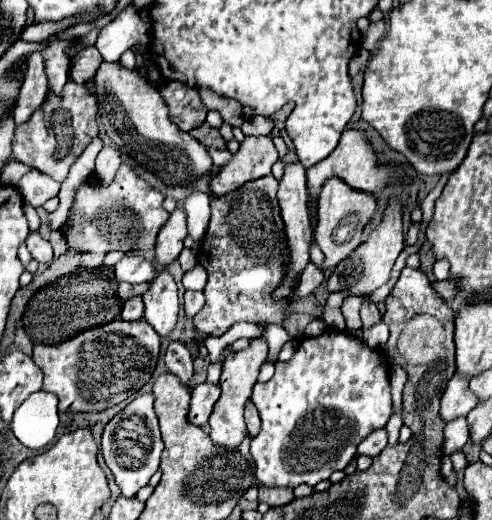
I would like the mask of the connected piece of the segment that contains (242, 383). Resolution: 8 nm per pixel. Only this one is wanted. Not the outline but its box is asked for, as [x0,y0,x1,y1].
[209,338,267,448]

